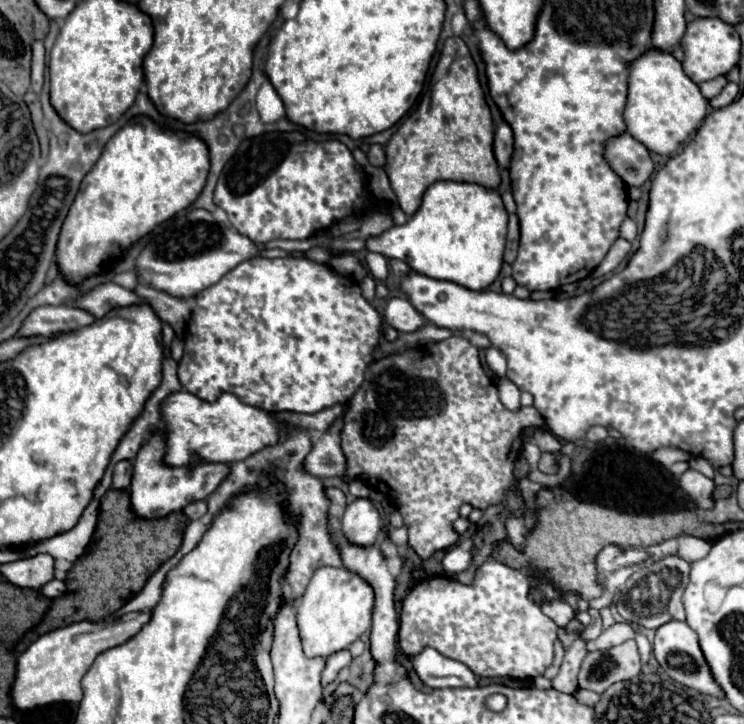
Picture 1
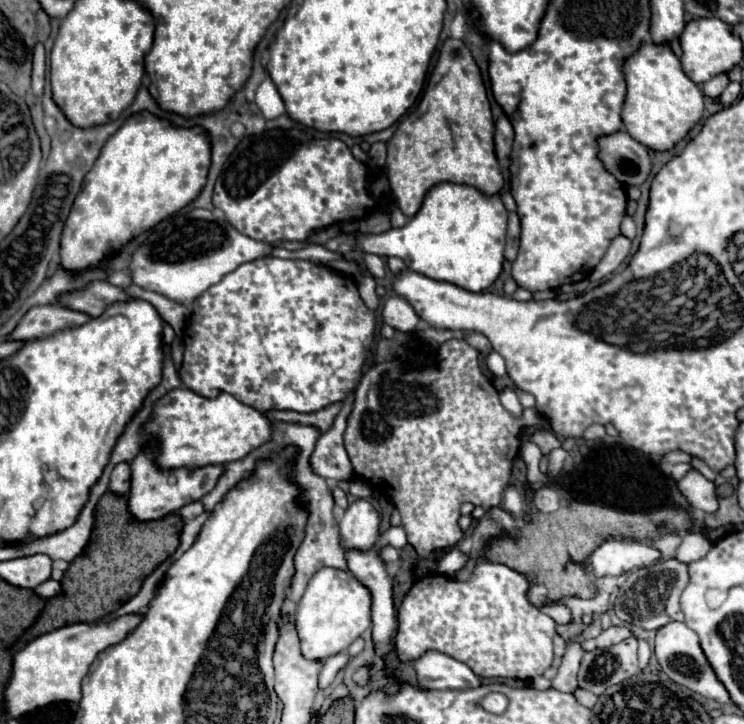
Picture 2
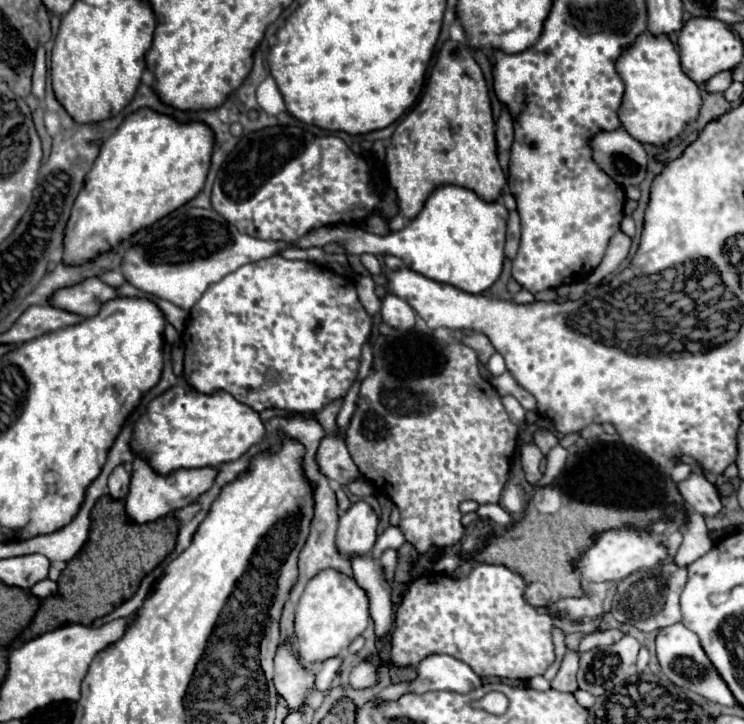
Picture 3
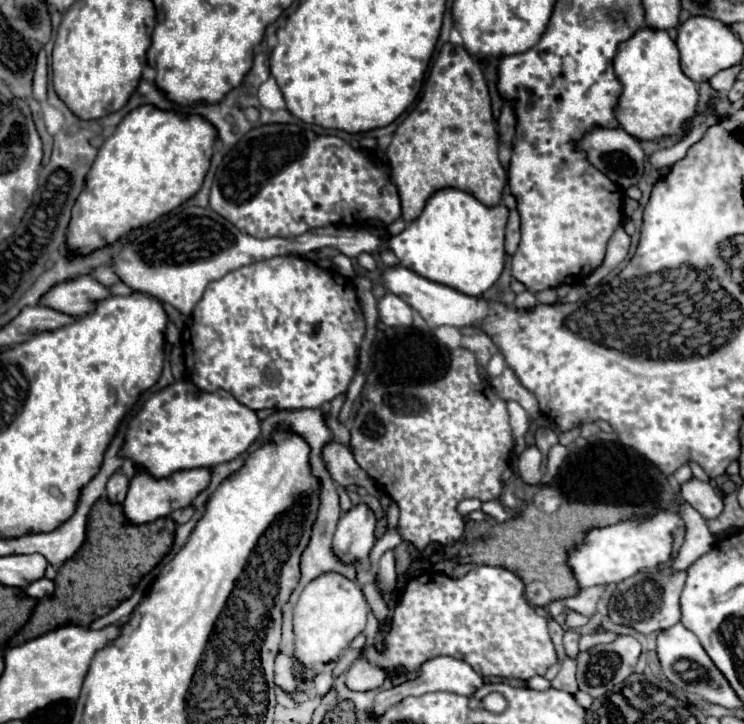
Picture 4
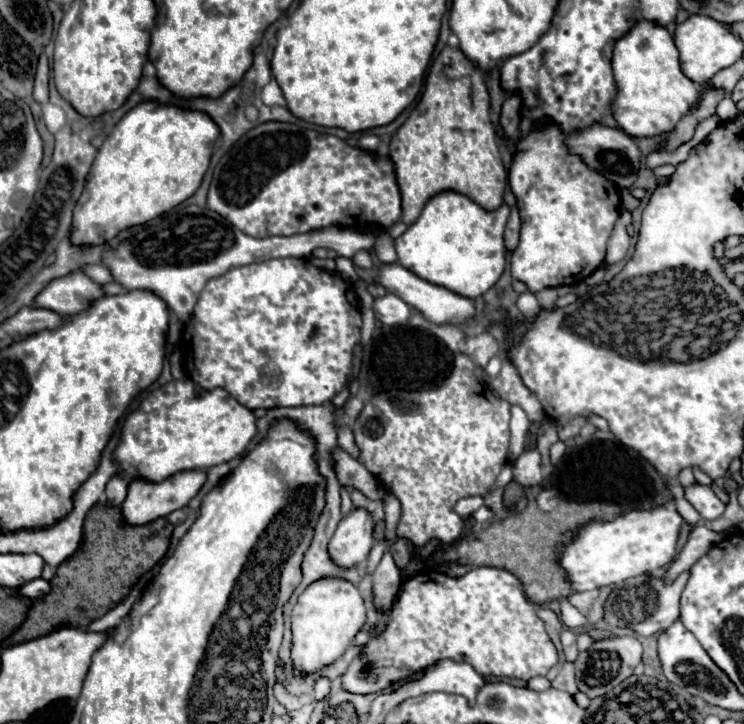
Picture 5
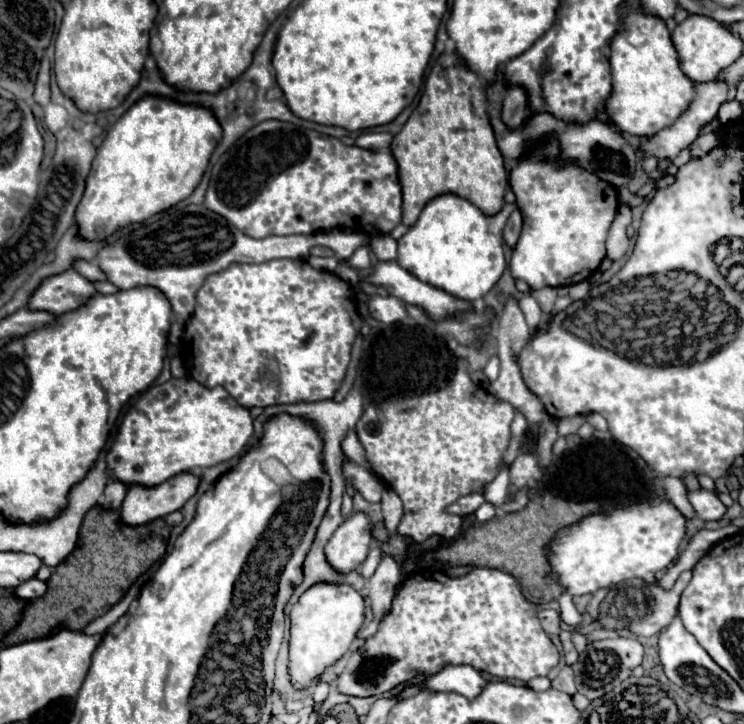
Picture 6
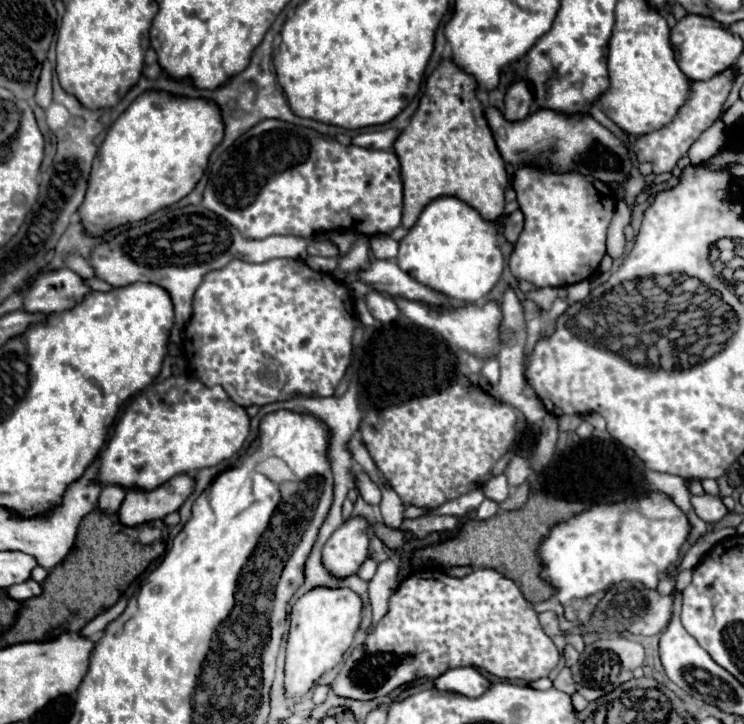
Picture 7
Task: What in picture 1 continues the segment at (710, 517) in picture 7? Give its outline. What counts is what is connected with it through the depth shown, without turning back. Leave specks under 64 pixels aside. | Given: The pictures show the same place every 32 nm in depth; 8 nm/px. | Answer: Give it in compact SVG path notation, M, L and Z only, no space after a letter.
M688 468L682 476L680 476L680 488L684 492L690 494L690 498L698 504L698 508L712 508L714 500L712 500L712 490L714 490L714 482L710 478L706 478L702 472Z

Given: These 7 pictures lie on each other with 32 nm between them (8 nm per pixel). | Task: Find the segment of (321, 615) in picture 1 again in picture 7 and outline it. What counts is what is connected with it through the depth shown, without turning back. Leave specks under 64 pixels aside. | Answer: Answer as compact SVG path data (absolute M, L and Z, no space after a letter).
M312 588L292 606L290 612L290 636L286 648L286 690L288 696L302 696L306 694L312 684L328 670L332 670L350 648L354 634L358 632L362 622L362 598L350 588Z

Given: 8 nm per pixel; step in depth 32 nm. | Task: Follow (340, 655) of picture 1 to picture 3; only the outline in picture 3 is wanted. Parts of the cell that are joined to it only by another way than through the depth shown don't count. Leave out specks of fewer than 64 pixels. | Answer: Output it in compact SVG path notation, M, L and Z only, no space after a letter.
M340 656L324 660L322 666L320 666L320 670L316 672L316 690L328 690L340 666L342 666L342 658Z

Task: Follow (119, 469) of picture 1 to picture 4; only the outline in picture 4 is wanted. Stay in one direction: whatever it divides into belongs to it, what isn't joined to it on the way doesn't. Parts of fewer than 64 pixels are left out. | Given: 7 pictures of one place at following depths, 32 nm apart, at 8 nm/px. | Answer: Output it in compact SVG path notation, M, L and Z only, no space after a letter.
M120 468L120 470L116 470L116 472L110 476L108 486L106 486L110 502L114 502L114 504L124 502L126 492L128 492L128 482L130 482L130 478L128 478L128 474L126 474L122 468Z

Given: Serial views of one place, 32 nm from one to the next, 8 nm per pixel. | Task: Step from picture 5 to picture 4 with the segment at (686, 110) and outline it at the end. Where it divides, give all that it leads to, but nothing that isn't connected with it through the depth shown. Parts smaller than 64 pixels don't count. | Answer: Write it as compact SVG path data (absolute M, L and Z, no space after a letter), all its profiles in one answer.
M644 28L632 40L620 44L614 58L614 70L622 82L622 96L616 108L620 126L638 140L670 138L682 130L686 120L698 112L698 84L680 68L680 54L668 32L652 32Z

